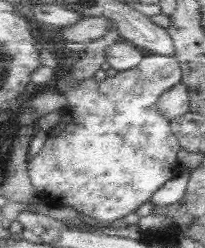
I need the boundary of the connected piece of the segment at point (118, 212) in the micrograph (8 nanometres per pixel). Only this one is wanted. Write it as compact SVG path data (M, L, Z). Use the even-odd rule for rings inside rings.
M146 54L136 67L126 71L120 71L113 77L107 77L102 82L97 82L92 79L86 79L84 81L71 81L69 77L69 72L59 73L53 82L55 88L62 93L65 99L65 105L63 109L71 112L65 114L62 113L62 126L58 123L54 128L48 132L48 137L35 157L32 157L30 161L27 161L27 174L29 175L29 180L31 186L36 190L36 196L39 201L44 204L49 205L63 205L64 207L71 207L72 211L85 215L86 217L91 217L98 221L101 225L102 223L111 223L116 221L116 219L122 219L130 213L135 213L136 209L140 205L144 205L150 198L166 181L170 181L178 171L180 171L180 165L177 158L177 153L180 151L179 141L176 136L172 133L169 119L159 114L160 109L157 108L160 97L169 91L171 87L174 87L177 83L181 82L182 70L179 66L178 60L174 56L169 55L154 55Z

